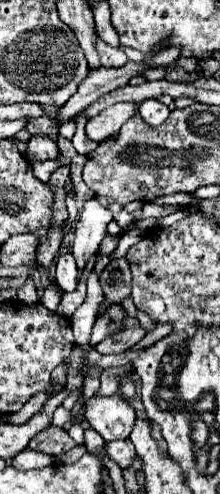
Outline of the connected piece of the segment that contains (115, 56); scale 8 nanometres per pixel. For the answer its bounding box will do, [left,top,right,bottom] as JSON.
[96,41,128,67]

